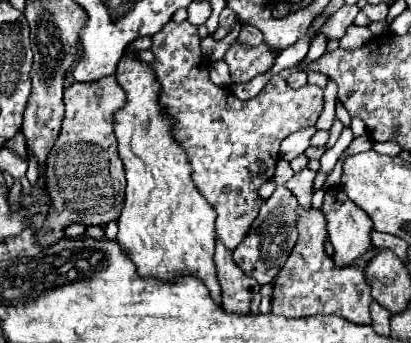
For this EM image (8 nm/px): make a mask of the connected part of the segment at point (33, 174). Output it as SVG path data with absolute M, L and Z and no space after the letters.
M27 150L28 153L28 169L26 172L26 177L30 184L34 187L39 178L39 168L35 156Z

